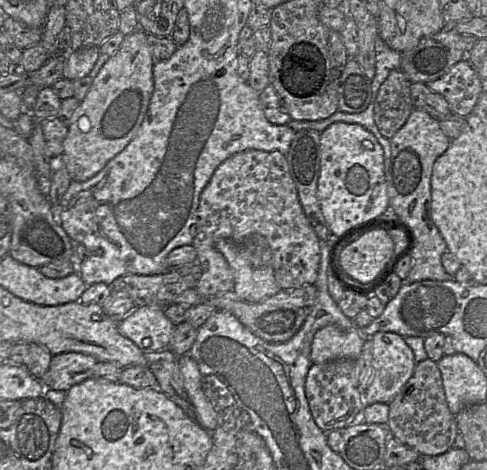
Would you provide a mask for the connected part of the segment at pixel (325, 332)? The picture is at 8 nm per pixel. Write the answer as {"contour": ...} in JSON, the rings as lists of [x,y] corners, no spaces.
{"contour":[[[327,325],[319,329],[311,344],[312,364],[334,360],[356,360],[362,350],[365,337],[357,329],[346,330],[337,325]]]}

